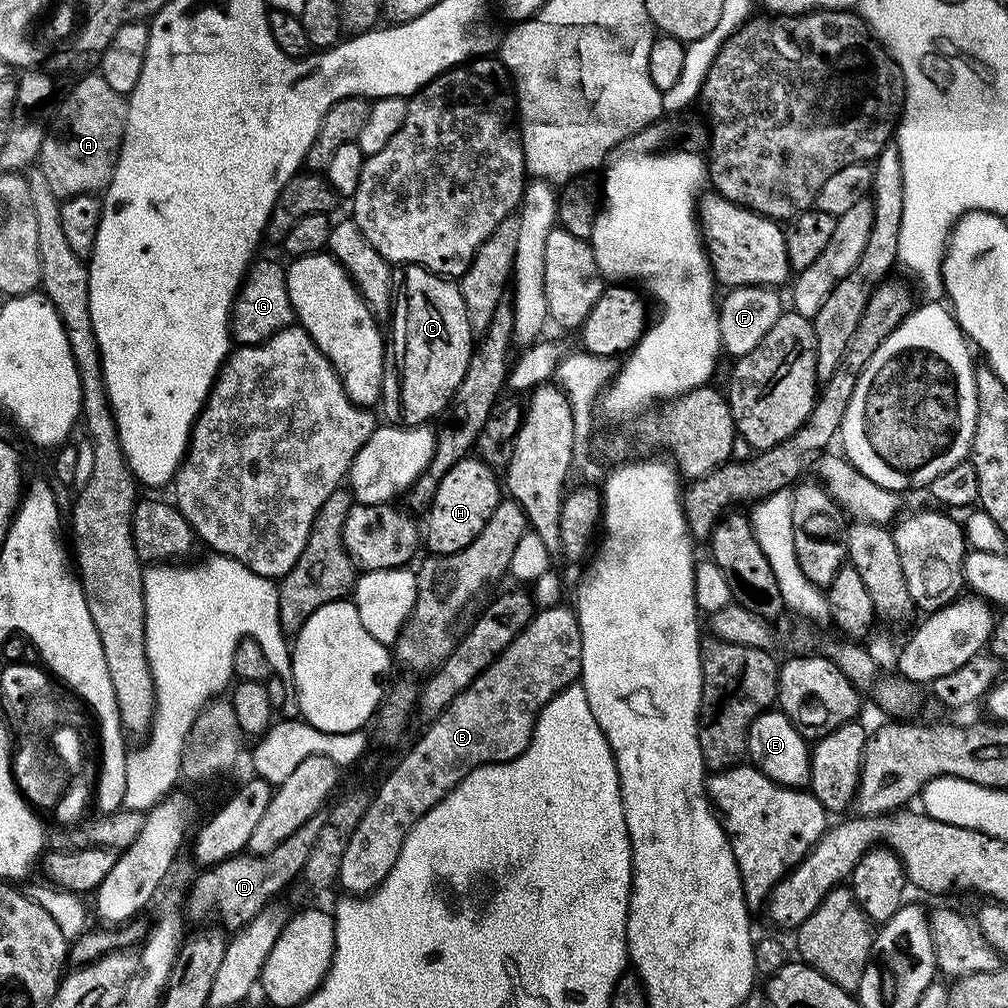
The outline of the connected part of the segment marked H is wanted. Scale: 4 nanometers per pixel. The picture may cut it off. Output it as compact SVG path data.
M461 458L446 475L436 481L436 493L430 497L426 508L428 528L426 524L422 532L422 540L429 553L438 556L454 554L470 546L470 542L482 534L482 526L490 522L490 514L494 514L501 502L502 484L496 481L497 473L492 465L485 464L479 458L468 459Z

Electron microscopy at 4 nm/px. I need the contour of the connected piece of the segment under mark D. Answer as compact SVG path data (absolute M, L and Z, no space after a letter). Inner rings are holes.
M317 814L306 818L290 838L278 842L274 850L257 856L241 854L232 856L220 864L205 867L204 872L192 884L188 892L189 921L204 920L216 908L216 916L225 924L225 929L239 930L251 922L264 908L269 907L272 898L279 894L292 879L299 877L306 866L306 858L310 858L310 850L322 831L324 816Z

